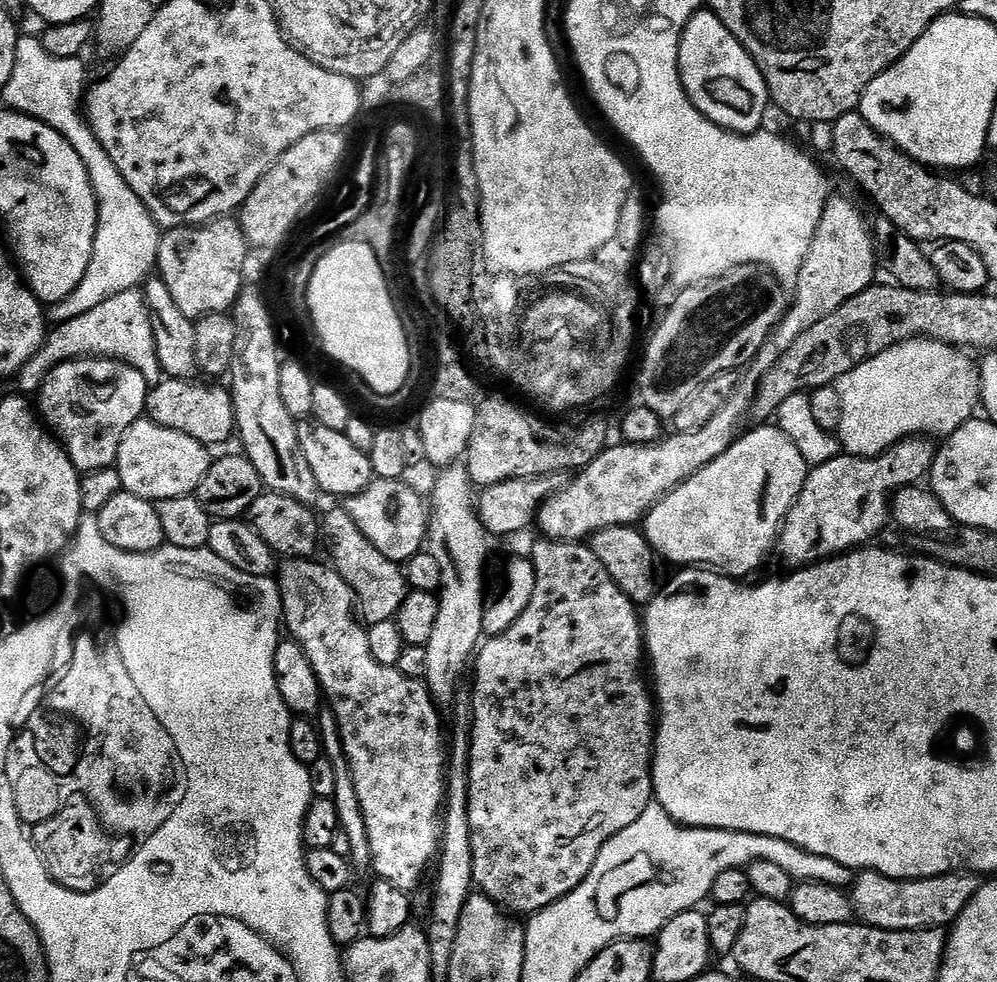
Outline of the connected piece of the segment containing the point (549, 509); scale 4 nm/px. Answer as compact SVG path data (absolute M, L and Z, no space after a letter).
M836 194L829 195L818 230L806 250L802 270L794 281L796 297L793 300L791 297L790 307L773 328L767 344L752 359L748 370L752 372L745 371L745 376L737 379L734 394L726 398L726 406L722 406L722 410L718 410L702 430L668 434L654 444L619 442L605 448L589 465L579 470L574 480L569 479L556 495L540 506L534 521L535 527L540 527L539 535L549 540L584 542L595 532L607 528L639 525L666 493L673 492L682 482L698 474L698 470L710 466L714 458L730 450L732 443L741 435L740 423L749 419L760 377L774 366L774 362L778 362L780 355L790 350L790 346L794 346L796 339L810 330L814 322L822 322L826 314L834 314L834 310L847 300L873 287L875 276L878 276L878 265L869 221L864 221L863 214L850 201Z

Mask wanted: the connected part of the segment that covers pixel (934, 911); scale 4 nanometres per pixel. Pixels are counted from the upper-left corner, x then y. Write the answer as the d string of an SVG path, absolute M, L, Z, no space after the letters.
M864 870L850 885L850 899L855 919L869 928L913 932L919 928L944 928L960 916L981 881L972 874L949 874L923 878L883 876L879 870Z

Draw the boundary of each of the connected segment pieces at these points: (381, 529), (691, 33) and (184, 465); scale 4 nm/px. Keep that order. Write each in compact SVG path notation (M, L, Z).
M373 479L366 490L347 497L342 507L354 518L354 526L386 554L386 558L397 562L406 562L414 558L425 547L428 539L428 522L430 508L424 500L408 485L407 479L377 480Z
M701 10L690 18L680 39L680 80L701 114L727 132L761 131L764 111L770 108L768 87L754 58L722 26L713 12Z
M141 418L134 422L134 426L130 426L130 430L126 430L126 434L118 446L118 458L114 467L118 474L121 475L123 491L134 494L138 498L146 498L155 502L166 498L193 495L208 469L210 463L208 452L209 449L194 438L190 438L178 430L170 430L166 426L158 426L150 419Z

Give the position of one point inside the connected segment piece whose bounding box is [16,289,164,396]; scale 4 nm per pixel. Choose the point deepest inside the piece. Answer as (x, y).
(120, 328)

